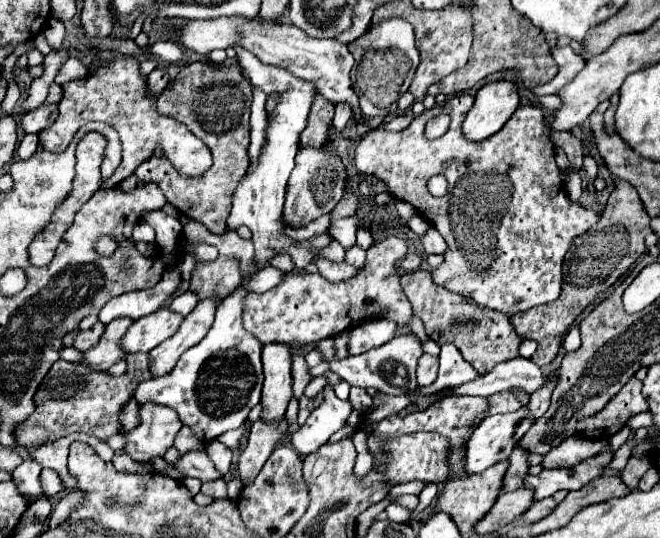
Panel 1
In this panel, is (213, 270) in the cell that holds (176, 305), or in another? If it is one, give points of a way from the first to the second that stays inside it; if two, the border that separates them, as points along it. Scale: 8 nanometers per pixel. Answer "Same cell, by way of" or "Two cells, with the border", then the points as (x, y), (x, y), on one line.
Two cells, with the border (189, 288), (194, 294), (198, 295), (198, 298), (200, 300)

